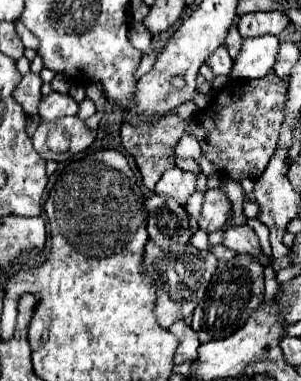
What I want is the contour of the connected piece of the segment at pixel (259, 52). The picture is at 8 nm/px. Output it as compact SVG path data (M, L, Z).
M262 35L254 39L244 39L242 51L232 67L232 77L260 79L272 71L280 49L280 39L276 35Z

